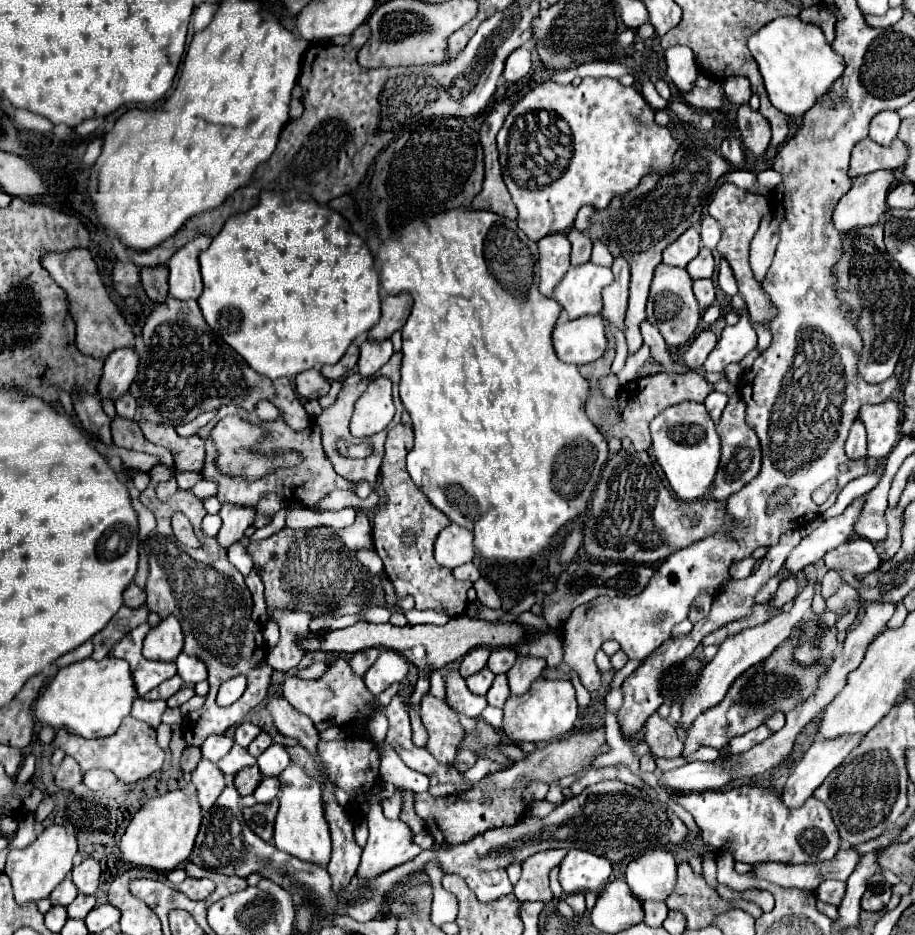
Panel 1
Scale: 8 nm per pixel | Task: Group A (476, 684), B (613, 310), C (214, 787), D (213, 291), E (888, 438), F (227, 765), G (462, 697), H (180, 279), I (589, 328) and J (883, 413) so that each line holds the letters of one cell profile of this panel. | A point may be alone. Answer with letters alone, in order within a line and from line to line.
A
B
C
D
E J
F
G
H
I

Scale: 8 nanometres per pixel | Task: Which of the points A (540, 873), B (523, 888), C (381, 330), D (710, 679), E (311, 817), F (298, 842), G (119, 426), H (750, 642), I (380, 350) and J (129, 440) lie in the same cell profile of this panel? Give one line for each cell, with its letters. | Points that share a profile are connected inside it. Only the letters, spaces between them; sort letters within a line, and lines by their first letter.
A B
C
D H
E F
G J
I

